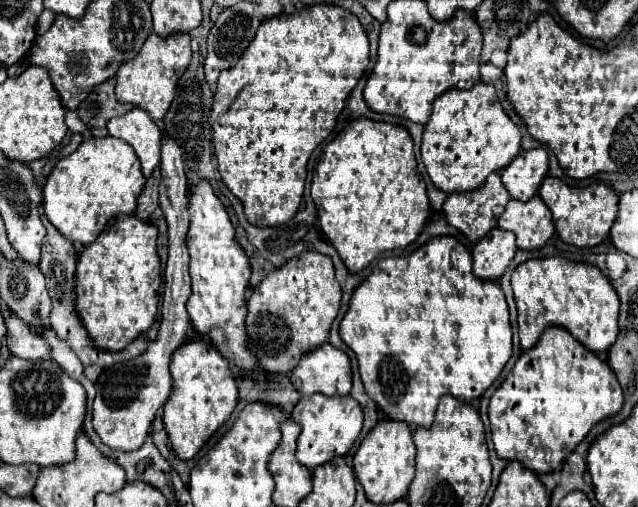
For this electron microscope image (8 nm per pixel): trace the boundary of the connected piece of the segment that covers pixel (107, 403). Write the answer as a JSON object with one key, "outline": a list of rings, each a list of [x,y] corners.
{"outline":[[[163,138],[161,174],[163,174],[163,180],[159,184],[159,202],[169,224],[169,260],[165,266],[161,330],[141,356],[129,362],[121,362],[121,364],[113,364],[111,368],[105,368],[95,382],[97,396],[93,402],[93,424],[99,438],[109,448],[117,448],[117,450],[137,450],[137,446],[145,442],[157,410],[163,408],[163,404],[169,398],[169,392],[171,392],[169,362],[173,352],[185,342],[185,332],[189,324],[189,316],[185,310],[185,304],[191,294],[191,278],[187,270],[189,252],[185,246],[185,236],[189,230],[189,212],[187,212],[189,200],[187,200],[181,148],[171,138]]]}

